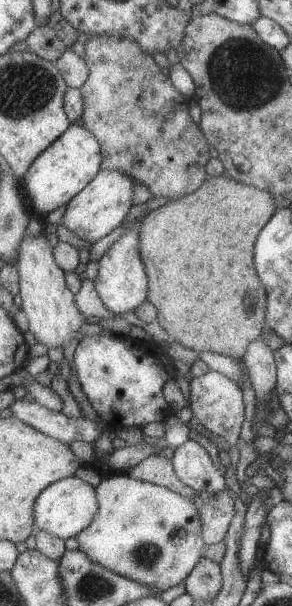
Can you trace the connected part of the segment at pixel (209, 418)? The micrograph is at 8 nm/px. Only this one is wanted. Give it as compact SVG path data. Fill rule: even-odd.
M211 370L202 374L200 377L193 377L190 380L189 386L190 393L187 406L191 409L193 416L199 420L205 430L221 436L230 446L227 453L231 454L231 460L237 460L235 444L237 444L241 422L243 422L241 387L224 374ZM233 456L235 456L235 458L233 458Z

